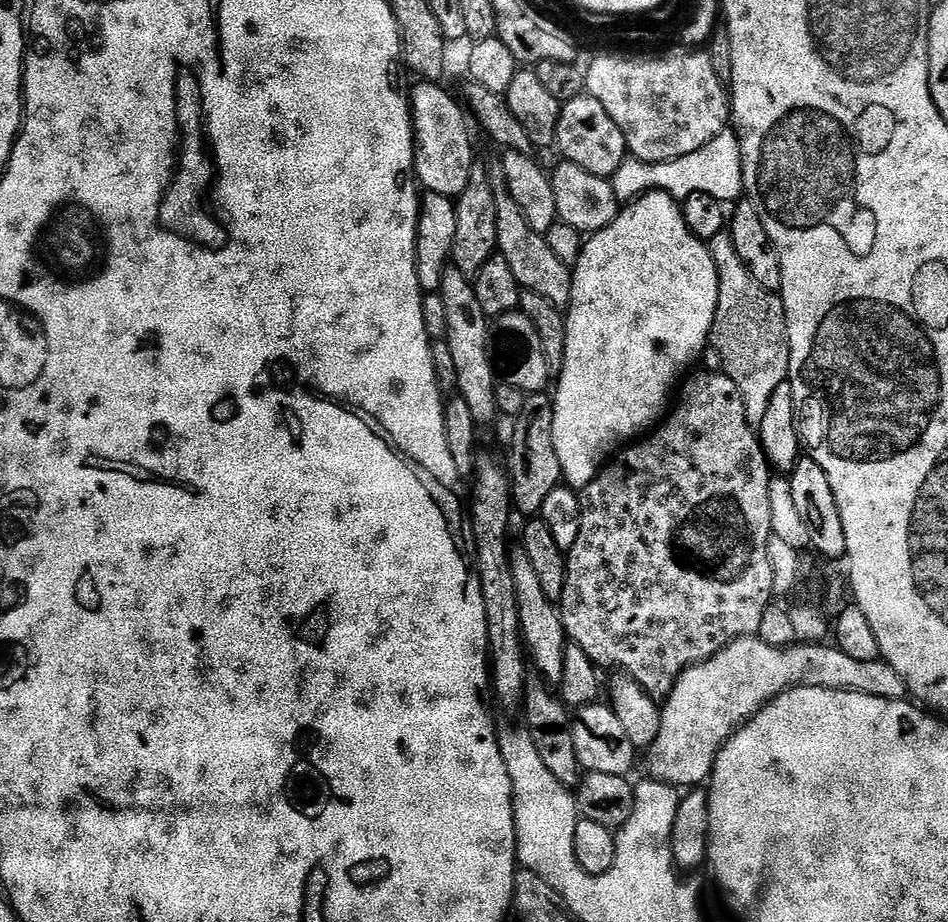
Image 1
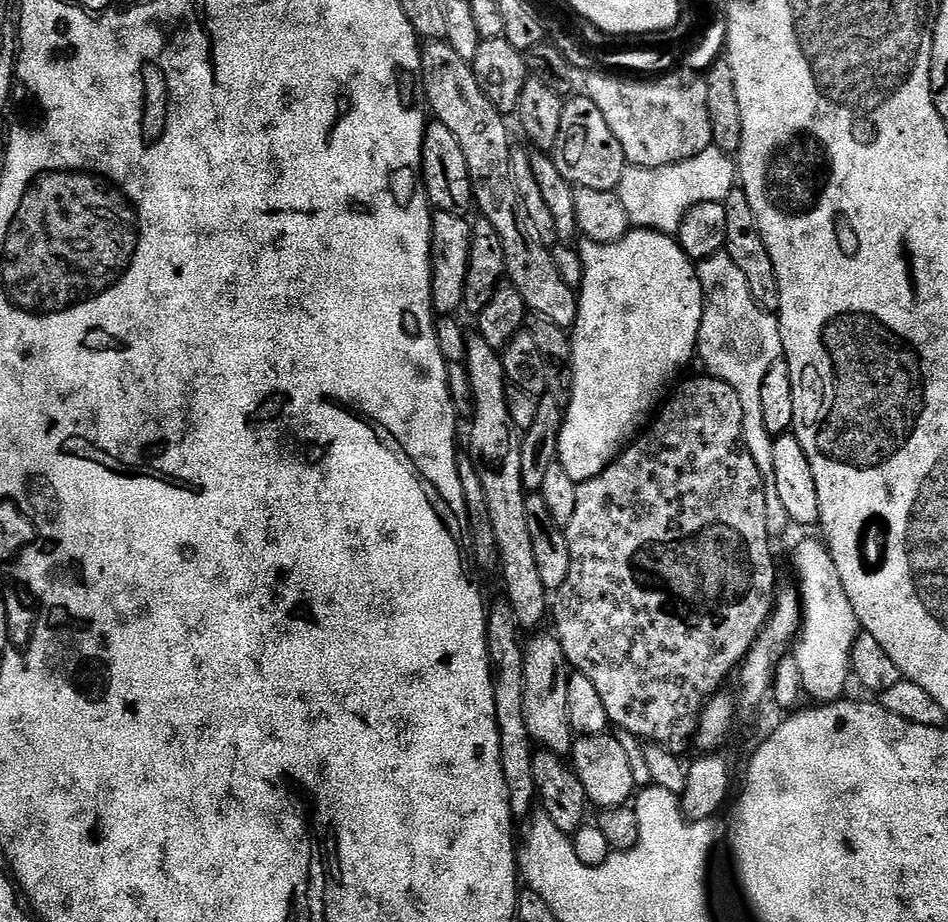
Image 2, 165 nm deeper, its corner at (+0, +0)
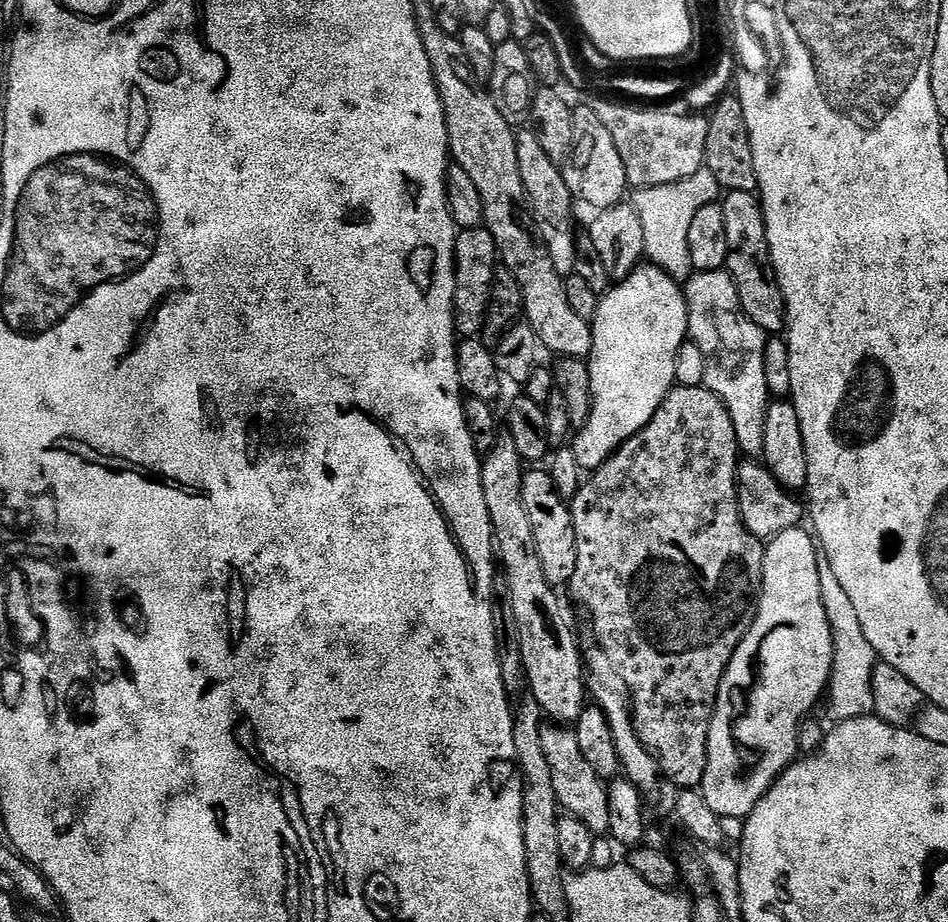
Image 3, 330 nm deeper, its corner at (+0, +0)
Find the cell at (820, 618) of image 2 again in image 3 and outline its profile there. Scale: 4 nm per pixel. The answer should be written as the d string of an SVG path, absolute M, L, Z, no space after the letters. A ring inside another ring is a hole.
M818 555L818 578L822 582L822 602L826 606L826 618L830 622L830 630L834 638L834 666L832 677L828 683L826 704L828 700L828 716L833 725L846 722L850 718L862 718L874 713L874 666L878 657L874 646L866 639L862 631L862 622L854 610L854 602L850 602L850 594L838 582L834 570L830 570L830 562L824 555Z

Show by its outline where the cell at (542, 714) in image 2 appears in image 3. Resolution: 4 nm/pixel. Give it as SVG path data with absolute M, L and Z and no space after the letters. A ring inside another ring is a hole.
M548 722L540 729L542 734L542 751L546 754L546 763L550 766L554 792L558 794L561 807L569 814L579 818L594 834L604 834L610 830L610 808L607 785L586 762L586 757L578 747L578 738L571 727L559 722Z

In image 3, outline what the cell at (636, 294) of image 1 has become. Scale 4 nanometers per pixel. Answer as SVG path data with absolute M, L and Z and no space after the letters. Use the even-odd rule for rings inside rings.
M651 262L641 263L626 279L609 287L600 296L596 316L590 323L592 355L588 360L588 369L592 386L592 409L587 422L575 433L576 441L571 445L584 470L602 467L631 436L638 434L638 430L642 430L642 426L654 418L658 406L662 406L676 384L674 358L678 358L678 350L689 339L688 303L681 281Z

